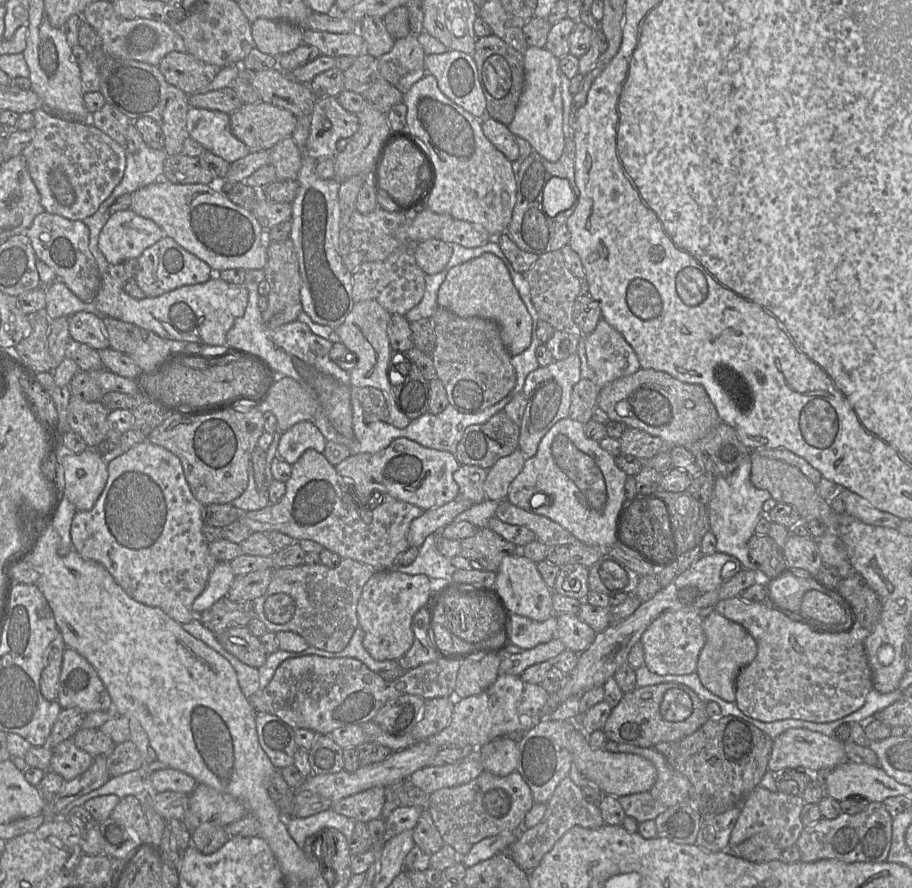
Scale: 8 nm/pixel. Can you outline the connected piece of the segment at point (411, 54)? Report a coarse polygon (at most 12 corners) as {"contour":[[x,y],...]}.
{"contour":[[417,35],[379,57],[380,78],[402,94],[426,73]]}

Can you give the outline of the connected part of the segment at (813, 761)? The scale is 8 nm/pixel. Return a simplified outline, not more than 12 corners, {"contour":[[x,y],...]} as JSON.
{"contour":[[806,728],[773,739],[768,770],[831,771],[844,743]]}

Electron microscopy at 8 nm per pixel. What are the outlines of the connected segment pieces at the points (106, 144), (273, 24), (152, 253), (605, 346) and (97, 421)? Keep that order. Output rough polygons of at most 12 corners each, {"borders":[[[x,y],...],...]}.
{"borders":[[[33,111],[22,151],[44,210],[83,220],[123,178],[126,148]],[[286,21],[251,23],[255,48],[274,57],[300,46],[304,29]],[[168,236],[146,248],[134,278],[147,297],[215,275]],[[603,318],[585,336],[598,387],[641,368],[631,345]],[[71,395],[68,426],[88,448],[108,432],[108,410]]]}

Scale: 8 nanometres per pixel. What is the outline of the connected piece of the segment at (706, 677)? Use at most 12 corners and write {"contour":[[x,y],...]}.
{"contour":[[718,611],[703,620],[696,672],[703,686],[735,702],[740,670],[757,644]]}

